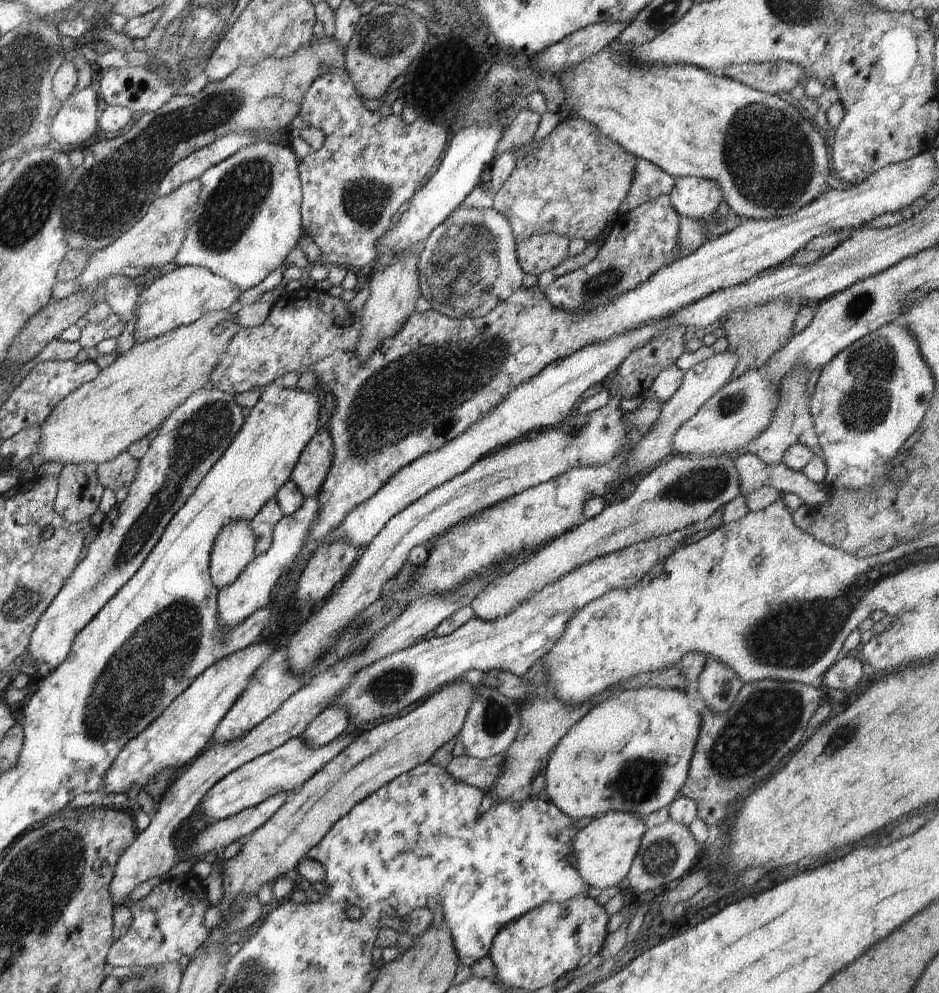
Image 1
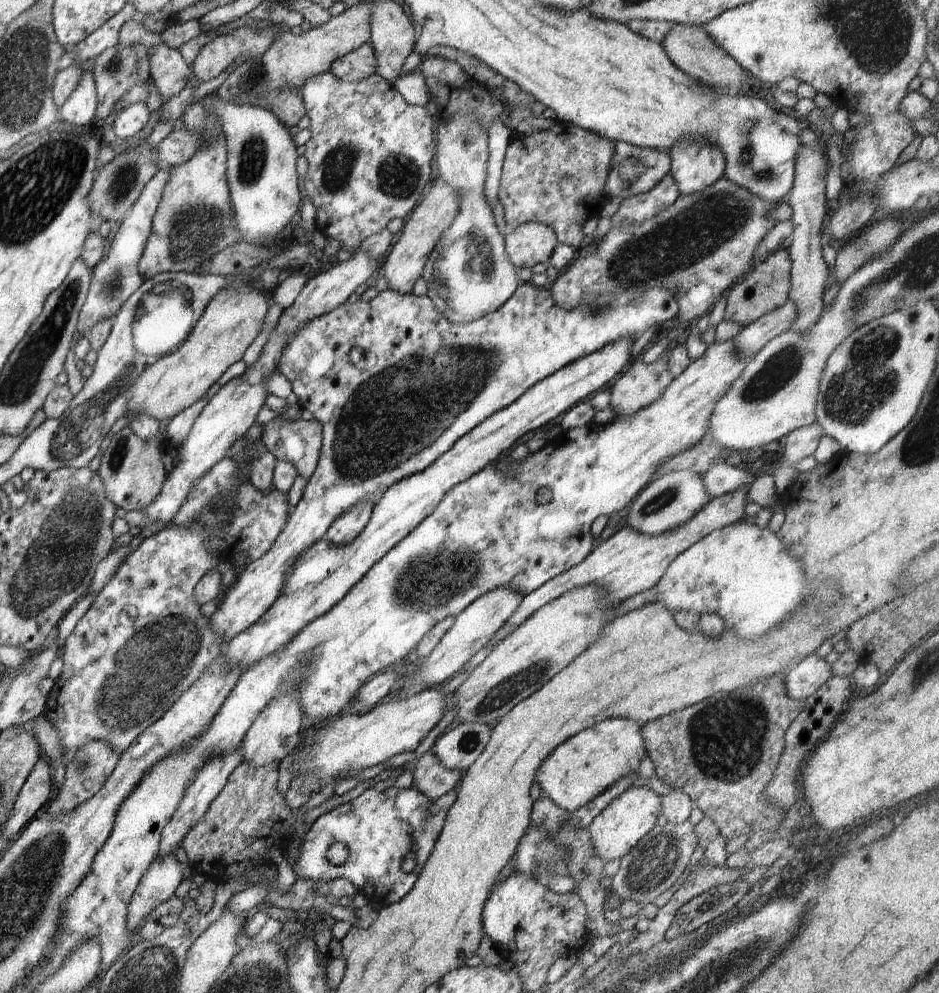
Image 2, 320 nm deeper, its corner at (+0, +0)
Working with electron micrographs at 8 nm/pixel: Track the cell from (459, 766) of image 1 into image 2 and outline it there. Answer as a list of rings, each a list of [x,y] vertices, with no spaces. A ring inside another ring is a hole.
[[[432,751],[424,753],[412,766],[413,783],[422,794],[436,800],[457,789],[462,772],[447,769]]]

